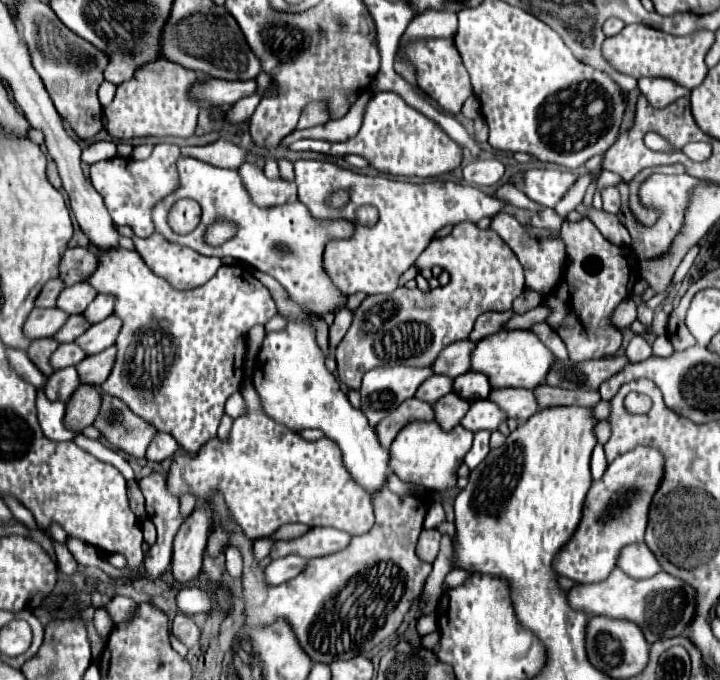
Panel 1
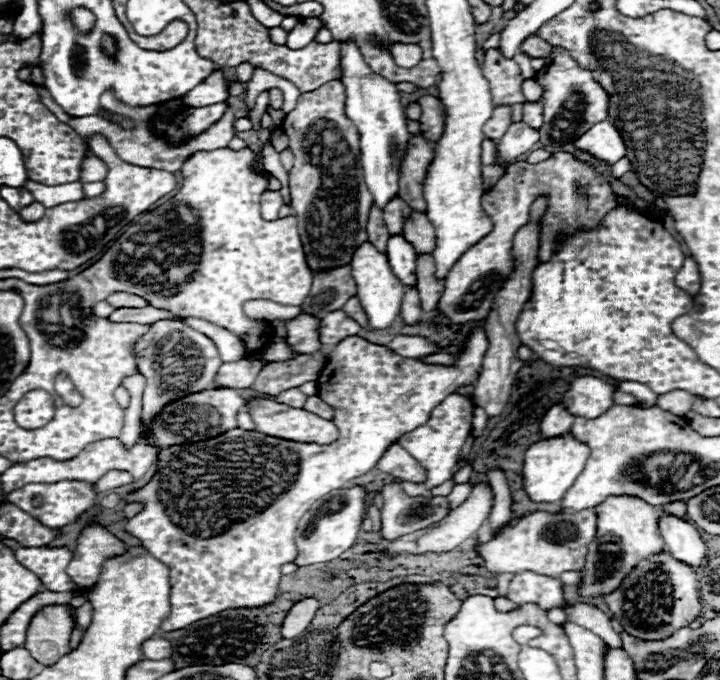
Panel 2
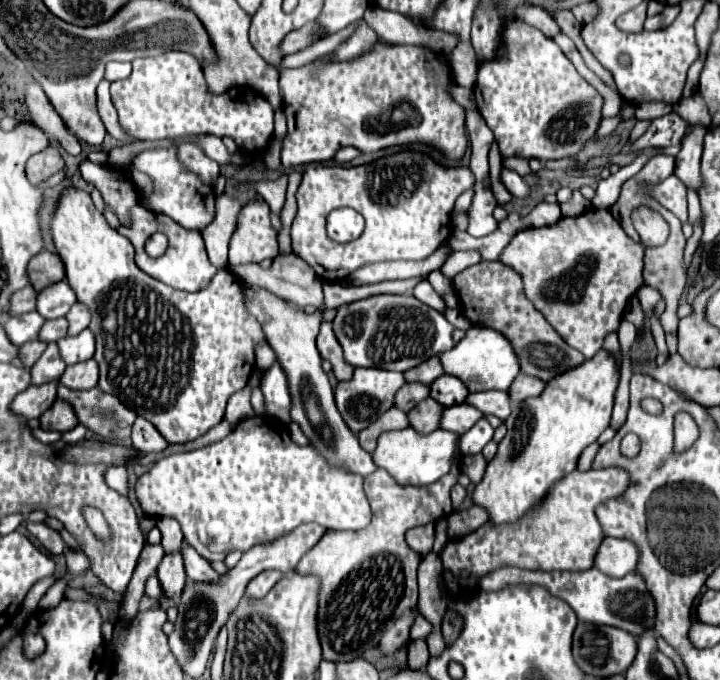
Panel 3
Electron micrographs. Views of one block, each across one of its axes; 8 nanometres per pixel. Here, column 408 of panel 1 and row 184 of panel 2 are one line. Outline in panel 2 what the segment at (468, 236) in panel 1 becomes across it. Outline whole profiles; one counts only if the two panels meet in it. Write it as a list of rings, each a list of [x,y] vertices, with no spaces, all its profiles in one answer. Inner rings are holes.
[[[322,84],[318,90],[300,94],[296,108],[282,122],[282,130],[294,152],[294,166],[288,172],[292,208],[312,270],[350,264],[356,248],[368,240],[366,222],[372,194],[362,176],[360,136],[352,120],[344,114],[344,100],[344,84]]]

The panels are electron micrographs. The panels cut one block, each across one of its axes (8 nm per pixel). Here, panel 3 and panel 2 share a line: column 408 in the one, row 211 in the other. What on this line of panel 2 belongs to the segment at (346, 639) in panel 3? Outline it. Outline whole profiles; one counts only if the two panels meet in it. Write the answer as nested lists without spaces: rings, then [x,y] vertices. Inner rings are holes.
[[[556,152],[540,164],[510,164],[500,182],[494,184],[482,196],[484,212],[490,216],[494,224],[492,232],[486,234],[482,242],[476,242],[470,250],[466,250],[466,254],[462,254],[462,260],[458,260],[446,276],[444,294],[438,302],[438,314],[446,316],[450,324],[470,324],[488,318],[496,292],[512,272],[512,238],[520,230],[520,226],[528,222],[530,206],[542,194],[546,194],[550,200],[542,226],[538,262],[550,260],[550,256],[554,254],[554,240],[558,232],[572,234],[582,226],[594,228],[610,210],[616,208],[616,194],[610,188],[608,180],[602,174],[598,174],[592,166],[576,160],[568,152]]]

